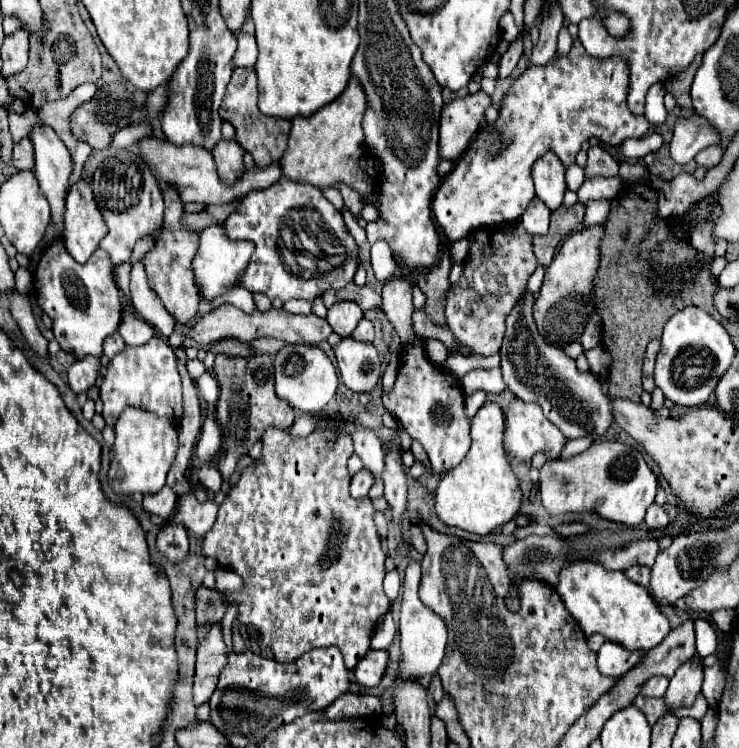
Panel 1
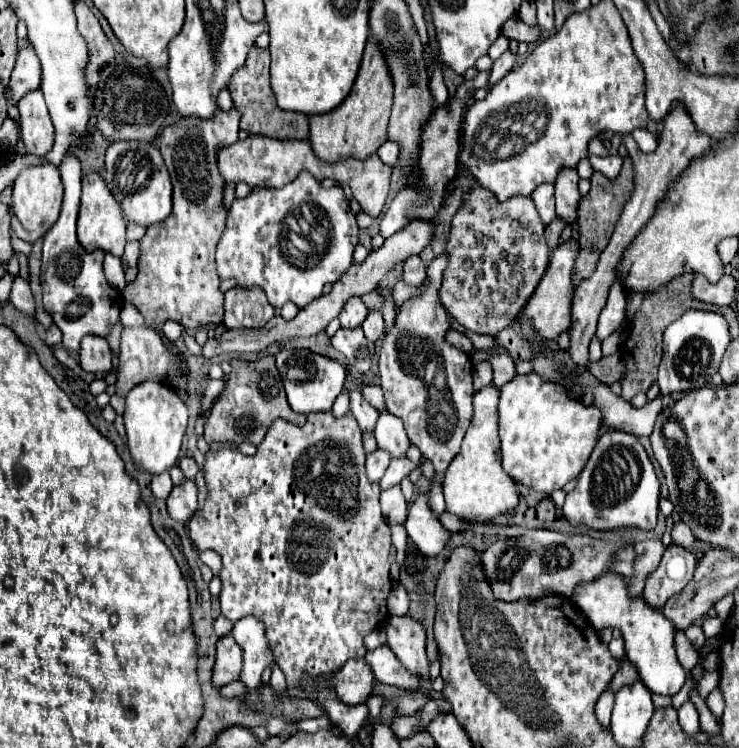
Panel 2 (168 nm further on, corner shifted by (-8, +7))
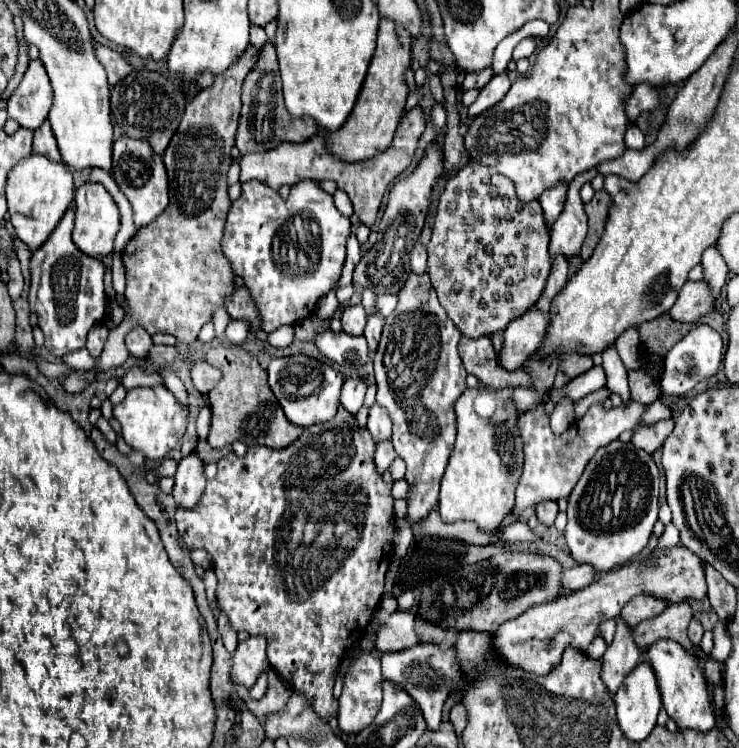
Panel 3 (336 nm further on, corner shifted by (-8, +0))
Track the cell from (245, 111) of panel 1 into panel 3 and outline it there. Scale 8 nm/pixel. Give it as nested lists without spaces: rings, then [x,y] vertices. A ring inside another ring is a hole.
[[[268,42],[258,50],[256,66],[248,72],[242,84],[242,114],[240,114],[240,126],[236,136],[236,148],[240,154],[250,152],[266,152],[280,142],[306,142],[310,136],[314,136],[318,130],[318,124],[314,128],[312,118],[294,118],[288,114],[282,98],[282,86],[280,86],[280,74],[278,74],[278,60],[274,44]]]

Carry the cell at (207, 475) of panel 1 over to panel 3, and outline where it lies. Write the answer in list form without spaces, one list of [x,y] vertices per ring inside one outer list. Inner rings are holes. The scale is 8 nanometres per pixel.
[[[164,458],[162,464],[156,468],[156,472],[160,476],[174,476],[176,470],[178,470],[178,460],[174,460],[174,458]]]

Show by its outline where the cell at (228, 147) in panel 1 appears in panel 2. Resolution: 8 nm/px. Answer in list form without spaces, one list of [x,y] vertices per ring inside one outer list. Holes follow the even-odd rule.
[[[236,109],[218,111],[214,119],[180,119],[176,127],[164,129],[160,135],[160,153],[166,161],[172,179],[172,213],[166,221],[154,223],[148,227],[146,235],[140,239],[140,259],[138,259],[138,277],[134,283],[126,285],[122,291],[124,301],[132,303],[144,317],[146,325],[158,327],[166,319],[180,323],[186,329],[198,329],[204,325],[218,325],[224,321],[224,293],[220,291],[220,275],[216,271],[214,251],[216,243],[224,231],[226,207],[222,201],[224,179],[218,171],[218,151],[238,141],[238,123],[240,115]]]

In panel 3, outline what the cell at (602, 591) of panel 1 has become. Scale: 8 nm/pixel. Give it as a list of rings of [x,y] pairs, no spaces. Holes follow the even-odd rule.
[[[664,638],[644,650],[644,662],[648,662],[650,668],[654,670],[654,676],[656,676],[660,694],[662,694],[662,706],[666,708],[668,716],[678,722],[680,730],[694,728],[698,732],[710,732],[716,724],[714,710],[710,704],[706,680],[694,660],[694,656],[690,652],[686,652],[678,642]]]

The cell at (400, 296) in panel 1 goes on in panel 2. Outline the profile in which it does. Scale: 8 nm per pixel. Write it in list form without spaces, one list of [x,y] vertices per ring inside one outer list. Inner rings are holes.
[[[412,255],[410,259],[404,261],[404,273],[402,273],[402,279],[408,283],[408,285],[414,285],[418,287],[426,277],[426,265],[422,263],[420,255]]]

